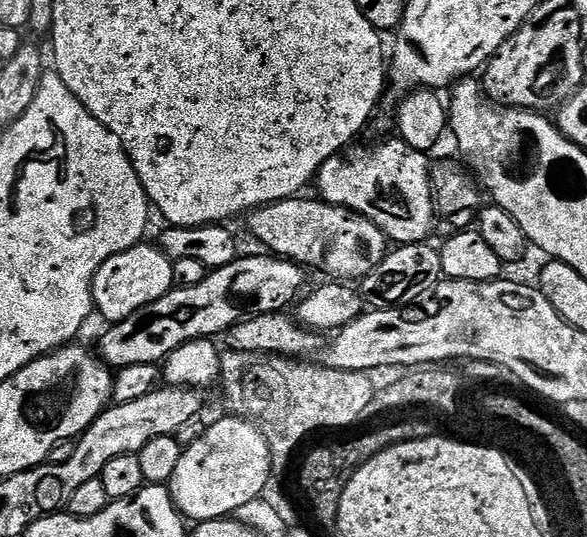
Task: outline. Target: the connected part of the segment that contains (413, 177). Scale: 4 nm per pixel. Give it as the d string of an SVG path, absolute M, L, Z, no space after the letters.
M392 136L376 151L349 149L335 154L317 172L314 187L319 201L345 206L369 218L384 235L396 244L420 244L432 230L434 193L429 155L410 148L399 137Z

